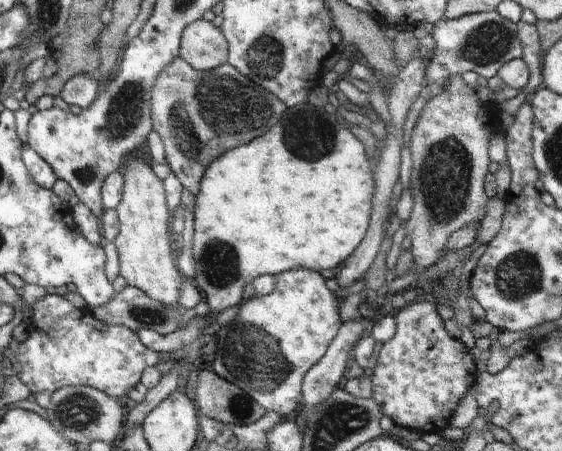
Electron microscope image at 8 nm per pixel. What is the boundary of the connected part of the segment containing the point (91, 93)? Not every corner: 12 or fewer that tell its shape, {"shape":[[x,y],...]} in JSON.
{"shape":[[95,75],[70,78],[60,92],[68,104],[91,108],[101,83]]}

